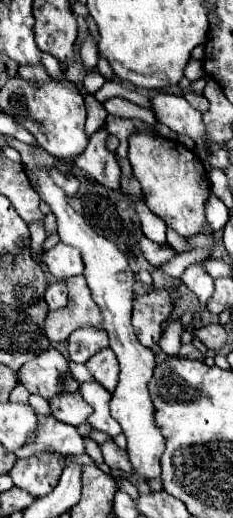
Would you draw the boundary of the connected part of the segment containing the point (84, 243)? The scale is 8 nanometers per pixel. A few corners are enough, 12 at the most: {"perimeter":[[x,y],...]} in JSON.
{"perimeter":[[35,167],[33,189],[81,249],[121,373],[111,415],[135,471],[159,477],[165,437],[149,381],[155,353],[131,327],[135,273]]}

